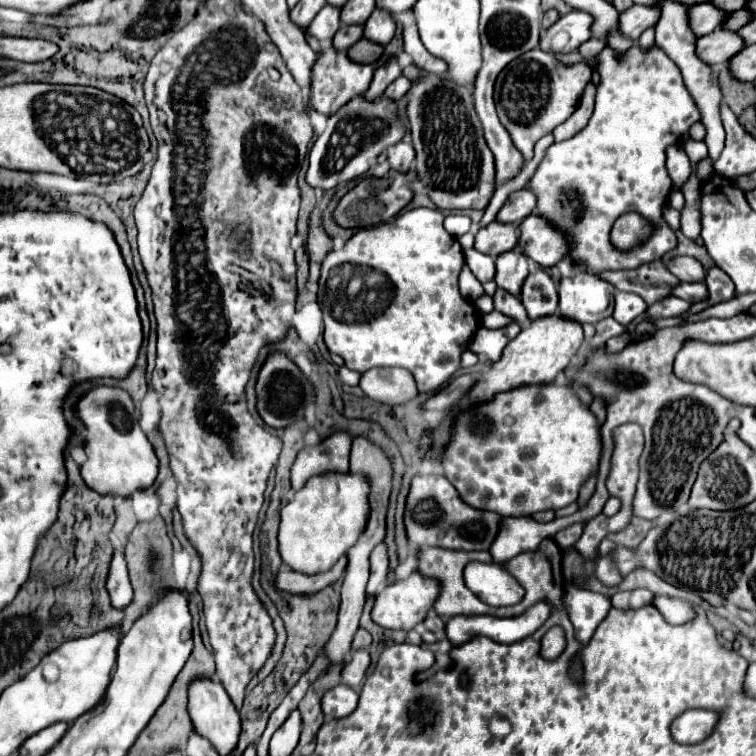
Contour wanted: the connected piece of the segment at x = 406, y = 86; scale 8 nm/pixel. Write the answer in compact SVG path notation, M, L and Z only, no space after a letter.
M398 76L388 88L386 88L386 98L392 98L392 100L400 100L400 98L404 98L404 94L410 90L410 86L412 86L412 82L408 80L408 78L404 78L404 76Z

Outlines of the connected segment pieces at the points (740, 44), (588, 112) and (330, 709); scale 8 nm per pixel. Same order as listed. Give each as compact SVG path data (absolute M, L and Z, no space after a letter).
M718 28L718 30L698 38L696 52L708 64L726 64L728 60L732 60L732 56L742 52L744 46L746 44L738 32Z
M590 82L590 84L586 86L586 90L584 90L584 96L582 96L576 112L574 112L564 124L560 124L560 126L552 132L556 142L572 138L576 132L580 132L580 130L588 124L588 120L590 120L590 116L592 116L592 110L594 110L594 94L596 94L596 86Z
M344 684L330 688L322 698L322 712L326 718L346 718L358 706L358 694Z

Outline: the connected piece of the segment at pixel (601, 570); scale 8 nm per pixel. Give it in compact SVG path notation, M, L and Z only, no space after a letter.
M608 554L608 556L602 556L602 558L598 558L596 560L596 578L602 582L602 584L606 584L606 586L618 586L622 580L624 580L624 576L618 572L618 568L616 568L616 562L612 560L612 554Z

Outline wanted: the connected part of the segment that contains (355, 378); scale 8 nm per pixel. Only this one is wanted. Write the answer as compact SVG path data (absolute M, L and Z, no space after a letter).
M345 366L339 369L339 376L344 384L349 386L358 386L361 378L361 374L352 370L349 370Z

